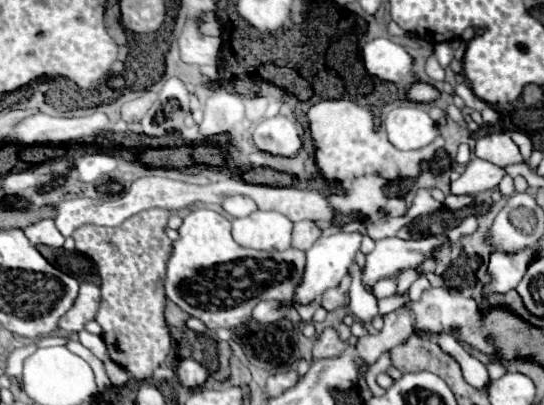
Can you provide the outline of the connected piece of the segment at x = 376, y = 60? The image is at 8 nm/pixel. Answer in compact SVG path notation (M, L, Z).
M389 37L363 43L361 57L367 73L387 83L399 83L413 65L409 53Z

